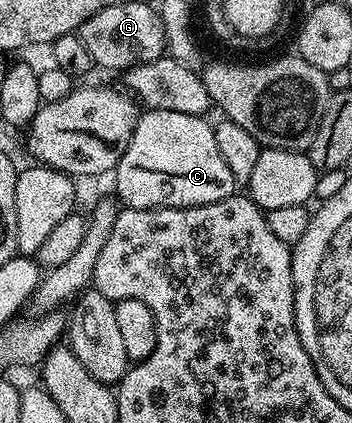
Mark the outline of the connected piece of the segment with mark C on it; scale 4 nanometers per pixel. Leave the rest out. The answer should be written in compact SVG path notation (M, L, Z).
M146 110L138 118L135 133L116 165L116 198L125 207L147 209L148 207L198 207L226 199L227 196L234 194L235 184L231 177L231 169L227 169L227 164L224 163L218 147L215 146L215 133L207 120L208 118L187 113Z

